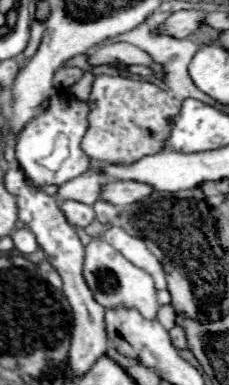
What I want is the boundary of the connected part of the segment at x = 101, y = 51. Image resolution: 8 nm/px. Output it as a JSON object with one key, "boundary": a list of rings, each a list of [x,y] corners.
{"boundary":[[[110,42],[110,44],[100,44],[90,56],[88,56],[88,64],[90,66],[104,66],[104,64],[144,64],[144,66],[150,66],[156,74],[156,78],[162,78],[162,68],[152,62],[152,58],[132,46],[132,44],[126,44],[126,42]]]}

